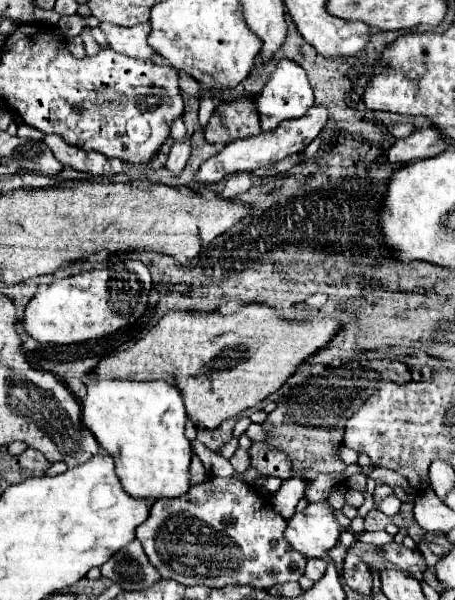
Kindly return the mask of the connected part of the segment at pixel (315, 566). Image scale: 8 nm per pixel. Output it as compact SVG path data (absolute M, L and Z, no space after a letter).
M308 559L308 565L306 565L306 577L310 579L310 581L318 581L318 579L322 579L322 575L324 575L324 571L326 571L326 561L324 559Z

